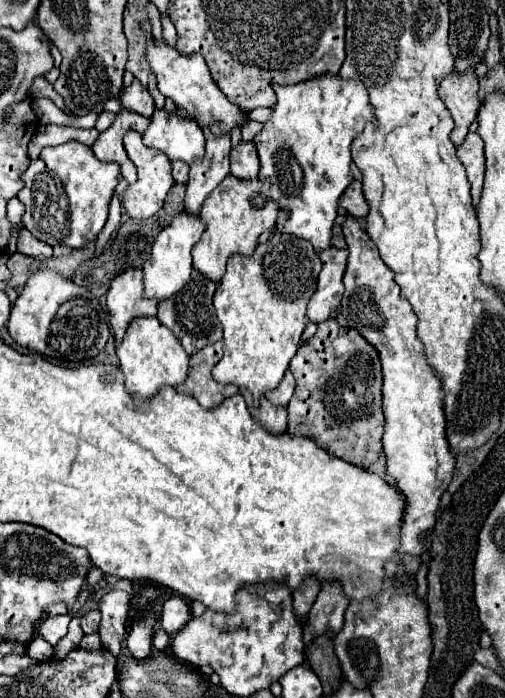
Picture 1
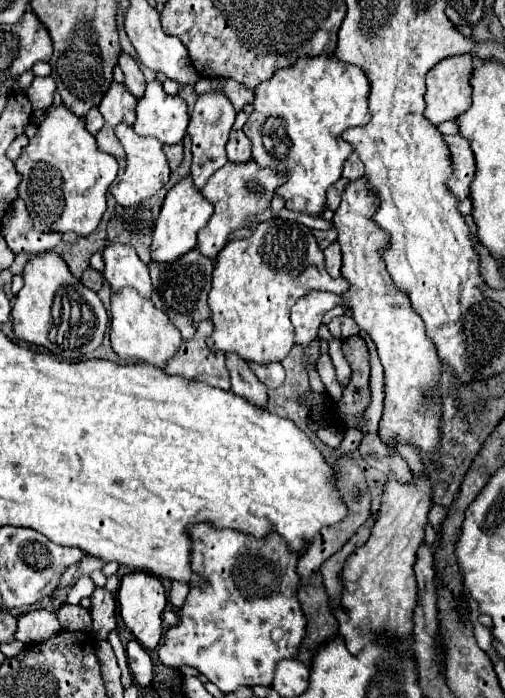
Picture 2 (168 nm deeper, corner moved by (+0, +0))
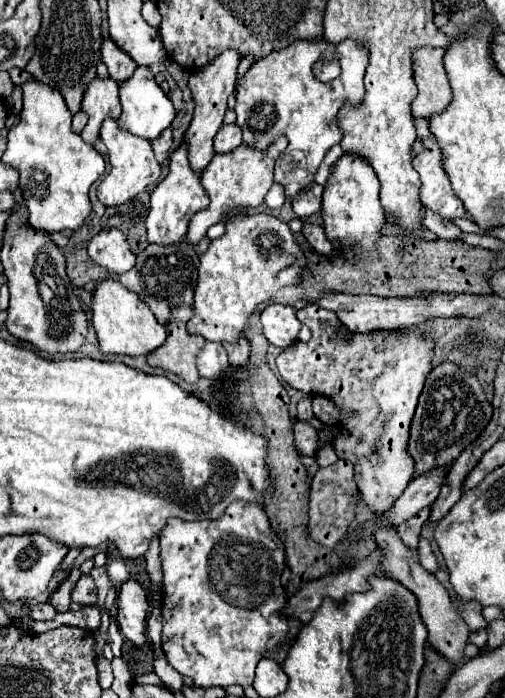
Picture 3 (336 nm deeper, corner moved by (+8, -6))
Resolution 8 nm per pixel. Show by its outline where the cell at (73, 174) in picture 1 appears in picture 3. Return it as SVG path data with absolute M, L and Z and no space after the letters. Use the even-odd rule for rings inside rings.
M26 82L22 84L22 88L24 88L22 118L20 118L20 124L8 132L8 146L2 160L14 170L18 170L20 174L20 190L30 212L28 220L32 228L48 230L48 232L62 232L66 228L78 230L92 214L88 192L90 192L90 186L104 176L104 170L106 170L104 158L90 144L86 144L78 134L72 132L72 114L64 104L64 98L56 90L40 82Z

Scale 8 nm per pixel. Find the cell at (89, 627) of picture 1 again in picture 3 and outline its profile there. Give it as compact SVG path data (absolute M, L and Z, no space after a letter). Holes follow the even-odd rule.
M46 602L42 606L32 606L30 608L30 616L34 620L52 620L56 616L56 610L54 610L54 606L50 602Z

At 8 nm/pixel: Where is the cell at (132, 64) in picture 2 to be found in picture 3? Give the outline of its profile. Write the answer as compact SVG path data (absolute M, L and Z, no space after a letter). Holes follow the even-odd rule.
M110 38L104 40L100 52L102 52L102 62L108 66L112 80L122 84L128 78L132 78L132 72L136 70L136 62L126 52L116 48L116 44Z

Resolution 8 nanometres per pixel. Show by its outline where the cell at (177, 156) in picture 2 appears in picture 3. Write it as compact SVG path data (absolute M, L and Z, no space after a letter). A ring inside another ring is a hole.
M168 128L168 132L162 132L162 134L160 134L160 140L154 140L152 146L154 146L156 160L158 160L160 164L166 162L168 156L170 156L170 148L172 148L172 130Z

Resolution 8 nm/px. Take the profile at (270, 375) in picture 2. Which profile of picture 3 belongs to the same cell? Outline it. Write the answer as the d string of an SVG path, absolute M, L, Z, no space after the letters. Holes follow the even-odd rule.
M240 340L238 344L224 344L230 364L234 364L236 368L246 366L250 360L250 342L248 340Z

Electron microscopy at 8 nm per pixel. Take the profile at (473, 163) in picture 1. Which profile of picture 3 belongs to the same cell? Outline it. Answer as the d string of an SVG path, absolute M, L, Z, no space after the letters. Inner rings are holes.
M414 120L414 124L416 124L418 138L422 138L424 142L424 150L414 158L414 164L412 164L414 170L420 174L422 204L428 210L436 212L440 218L446 218L446 220L462 218L466 210L462 202L458 200L458 196L454 194L448 174L444 172L444 156L436 138L432 136L428 128L428 122Z

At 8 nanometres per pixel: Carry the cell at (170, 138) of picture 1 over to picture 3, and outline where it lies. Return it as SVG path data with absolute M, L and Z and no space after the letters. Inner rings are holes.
M136 68L132 80L120 84L120 102L122 102L122 116L118 120L120 128L146 140L156 140L172 124L176 116L174 104L154 82L154 74L150 72L150 68Z

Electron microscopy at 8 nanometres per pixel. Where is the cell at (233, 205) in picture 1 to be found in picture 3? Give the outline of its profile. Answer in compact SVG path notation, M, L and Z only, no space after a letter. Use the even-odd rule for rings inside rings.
M280 138L280 142L276 142L268 152L260 152L260 150L254 150L254 148L248 148L242 144L234 152L216 154L212 158L212 164L208 164L208 168L202 172L202 186L208 192L210 204L204 212L198 212L190 220L190 228L186 234L186 238L192 246L200 244L200 240L206 238L208 228L214 226L216 222L224 220L230 214L230 210L248 210L248 208L256 208L264 202L266 192L274 184L274 162L276 162L278 154L282 154L284 148L286 148L286 140Z

